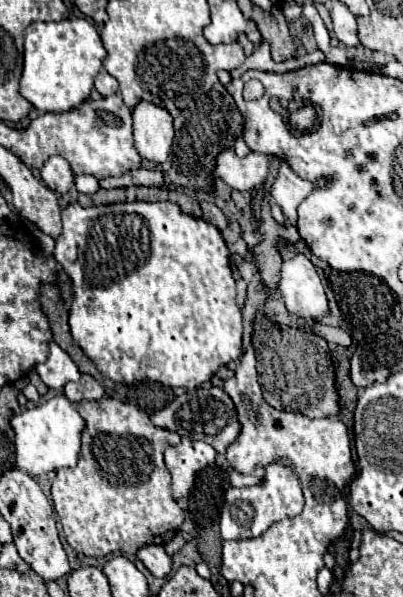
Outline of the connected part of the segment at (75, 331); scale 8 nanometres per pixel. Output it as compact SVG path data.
M160 201L160 203L114 203L114 205L100 205L100 207L80 207L78 203L70 203L62 211L62 235L56 239L54 259L64 267L66 275L72 279L74 285L74 301L70 307L70 329L76 345L84 351L84 355L94 361L98 371L112 379L114 383L122 385L134 385L136 381L156 381L168 387L198 387L204 381L210 381L218 367L228 365L230 361L238 359L242 353L240 341L242 341L242 311L236 305L236 283L232 277L230 267L230 251L220 235L220 231L206 223L204 219L190 217L180 211L176 203Z

